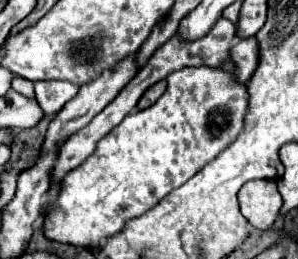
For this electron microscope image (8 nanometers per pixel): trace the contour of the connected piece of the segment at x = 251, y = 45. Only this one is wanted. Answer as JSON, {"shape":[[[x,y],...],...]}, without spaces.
{"shape":[[[255,38],[237,40],[229,50],[229,58],[233,58],[231,62],[235,64],[235,70],[233,70],[235,80],[247,82],[253,70],[257,68],[257,40]]]}

